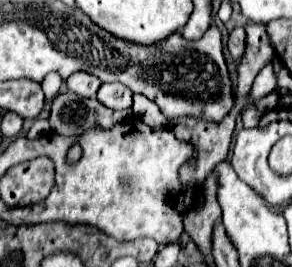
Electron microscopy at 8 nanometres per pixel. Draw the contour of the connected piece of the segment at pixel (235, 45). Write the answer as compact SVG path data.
M236 27L230 37L228 37L228 51L232 55L232 59L240 59L242 53L244 53L244 29L242 27Z

